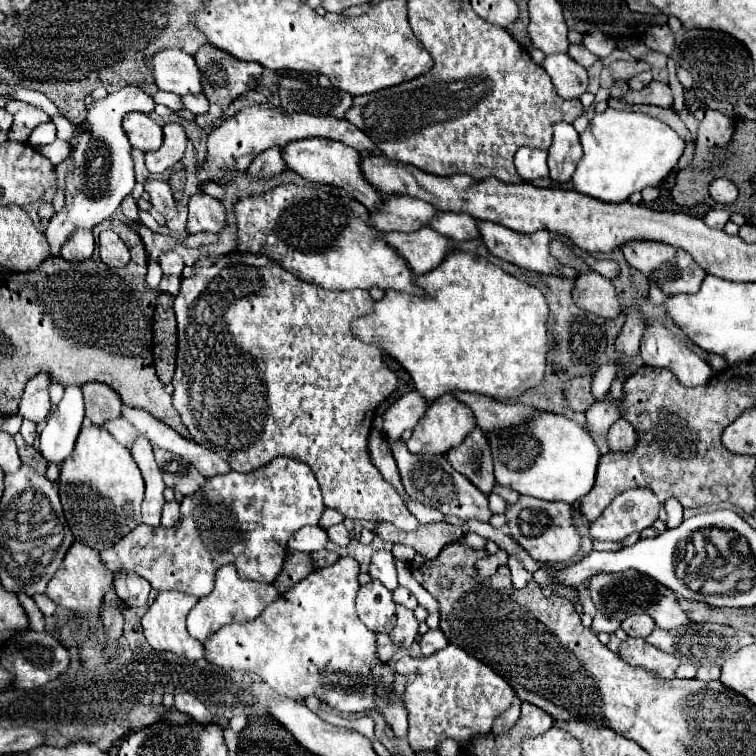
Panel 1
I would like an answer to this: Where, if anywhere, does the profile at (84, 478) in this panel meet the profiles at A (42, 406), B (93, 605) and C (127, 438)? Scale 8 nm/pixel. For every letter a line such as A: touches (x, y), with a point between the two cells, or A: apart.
A: apart
B: touches (86, 546)
C: touches (116, 438)

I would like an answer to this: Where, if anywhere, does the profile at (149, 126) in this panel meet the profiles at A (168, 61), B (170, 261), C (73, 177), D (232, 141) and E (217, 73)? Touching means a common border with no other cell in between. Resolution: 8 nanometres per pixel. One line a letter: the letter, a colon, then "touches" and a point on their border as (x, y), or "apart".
A: apart
B: apart
C: touches (122, 126)
D: apart
E: apart

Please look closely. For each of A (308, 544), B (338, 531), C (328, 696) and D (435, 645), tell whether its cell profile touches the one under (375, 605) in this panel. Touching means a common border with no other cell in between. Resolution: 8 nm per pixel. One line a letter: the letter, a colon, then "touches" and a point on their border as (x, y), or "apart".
A: apart
B: apart
C: touches (358, 616)
D: apart

